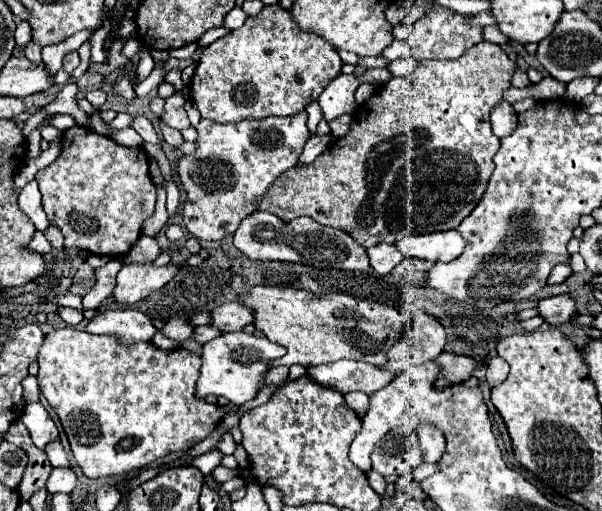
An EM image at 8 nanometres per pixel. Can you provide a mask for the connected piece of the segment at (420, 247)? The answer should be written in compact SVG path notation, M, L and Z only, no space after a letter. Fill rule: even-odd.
M439 231L439 233L405 237L397 245L409 257L447 263L457 259L463 253L467 241L461 237L459 231Z

